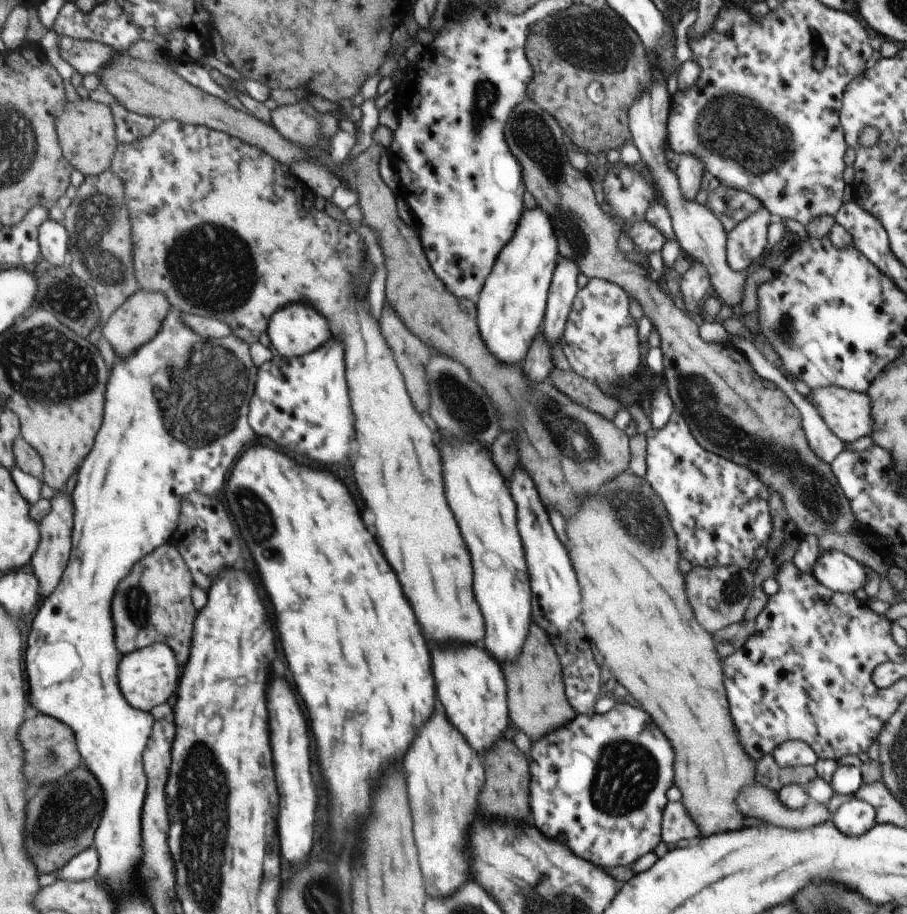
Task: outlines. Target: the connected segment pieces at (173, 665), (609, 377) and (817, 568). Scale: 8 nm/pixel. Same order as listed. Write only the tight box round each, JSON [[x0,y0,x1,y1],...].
[[118,643,183,712],[560,277,639,394],[811,550,865,593]]

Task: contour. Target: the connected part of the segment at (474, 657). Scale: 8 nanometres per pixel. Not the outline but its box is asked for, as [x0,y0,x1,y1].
[433,644,509,755]

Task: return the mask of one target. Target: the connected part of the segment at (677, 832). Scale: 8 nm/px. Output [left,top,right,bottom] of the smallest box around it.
[661,801,699,844]

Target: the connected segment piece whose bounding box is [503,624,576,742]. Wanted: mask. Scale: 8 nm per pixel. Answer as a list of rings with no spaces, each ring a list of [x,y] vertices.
[[[533,624],[533,632],[529,632],[529,640],[525,640],[521,660],[517,660],[517,664],[503,662],[505,676],[509,676],[509,716],[513,716],[514,729],[523,731],[530,742],[563,727],[576,715],[564,692],[559,657],[549,639],[541,628]]]

